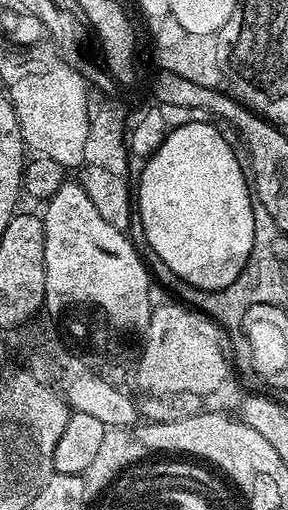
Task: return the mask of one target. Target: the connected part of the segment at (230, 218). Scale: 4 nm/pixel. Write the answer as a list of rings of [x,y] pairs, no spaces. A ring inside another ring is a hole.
[[[212,122],[186,124],[167,135],[161,146],[143,163],[138,197],[142,227],[146,230],[150,247],[158,252],[171,271],[200,289],[226,288],[238,279],[254,244],[250,182],[241,159]]]

